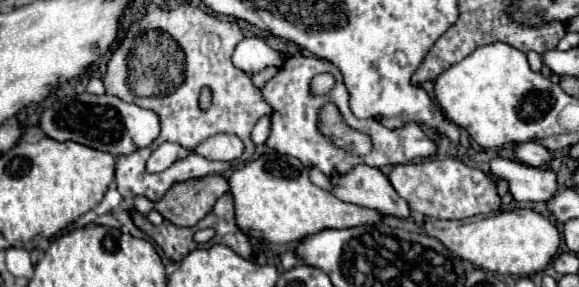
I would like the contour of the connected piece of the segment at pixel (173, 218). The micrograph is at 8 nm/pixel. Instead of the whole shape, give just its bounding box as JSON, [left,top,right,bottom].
[155,174,229,226]

